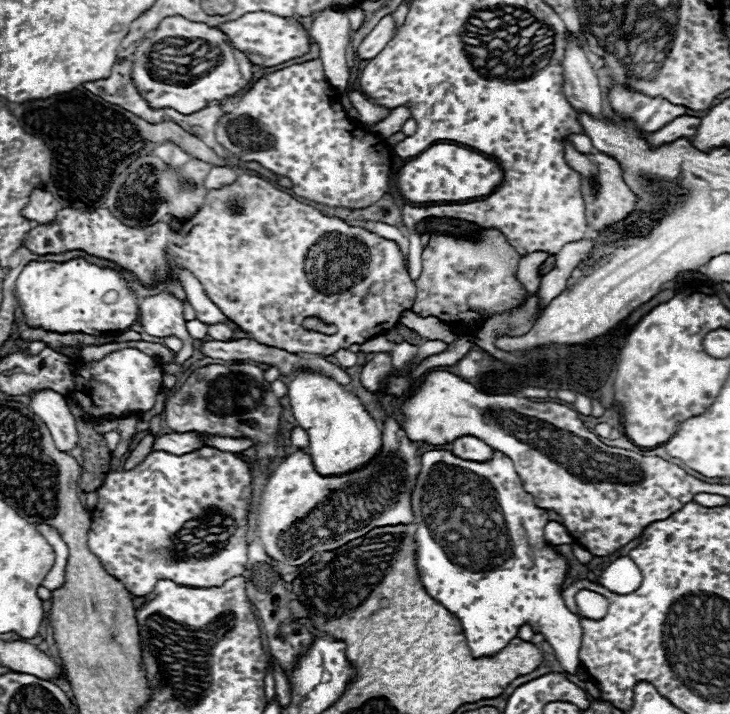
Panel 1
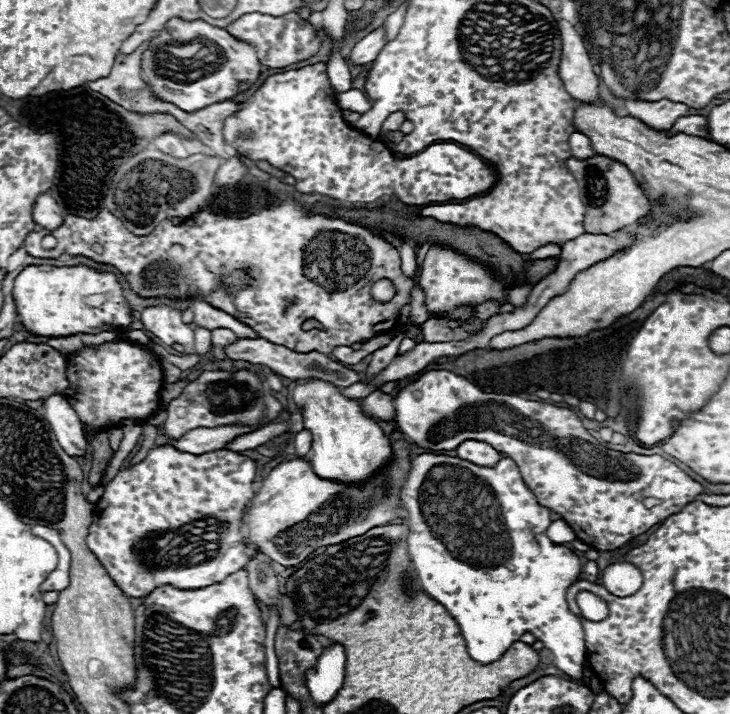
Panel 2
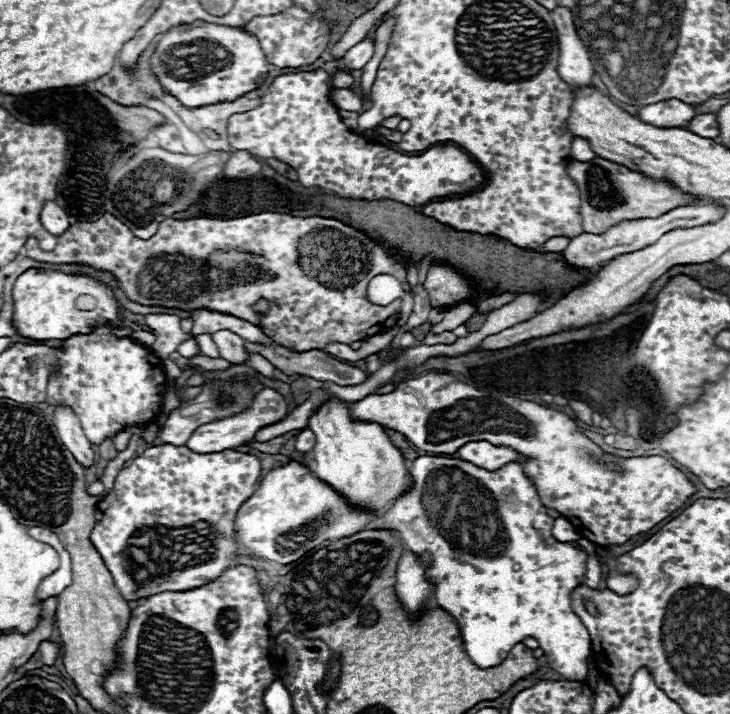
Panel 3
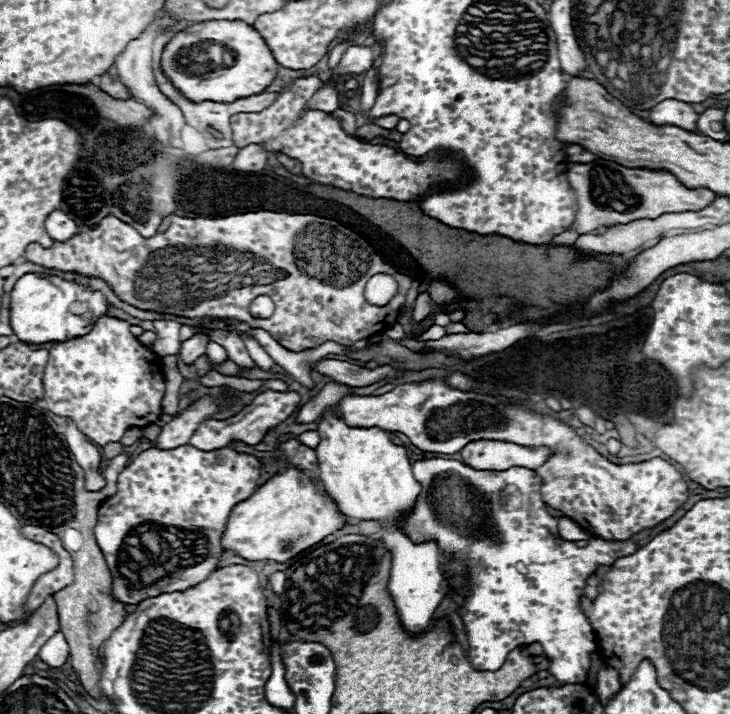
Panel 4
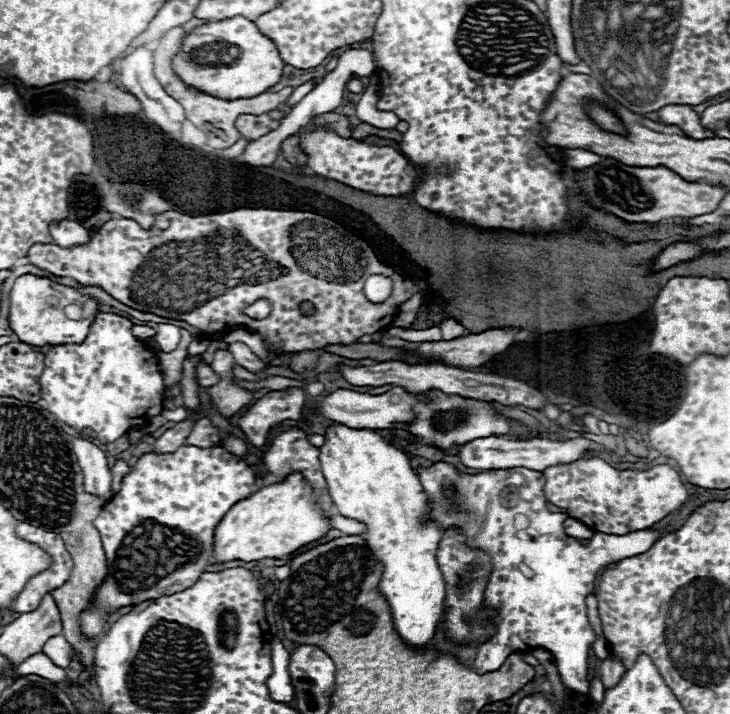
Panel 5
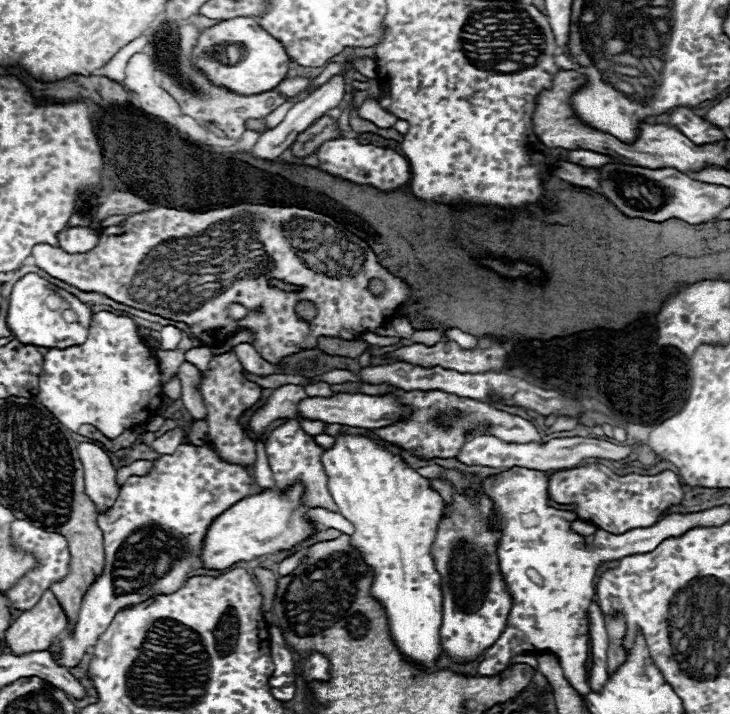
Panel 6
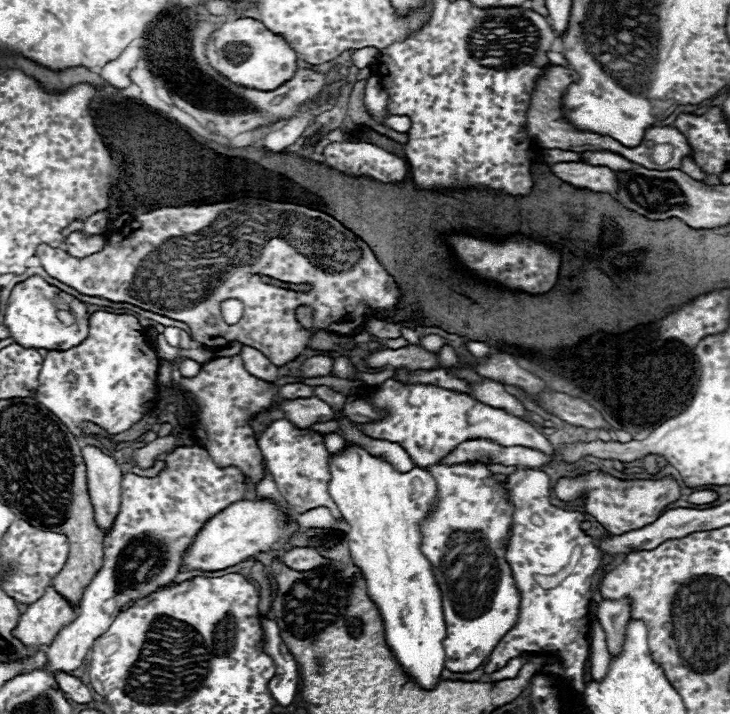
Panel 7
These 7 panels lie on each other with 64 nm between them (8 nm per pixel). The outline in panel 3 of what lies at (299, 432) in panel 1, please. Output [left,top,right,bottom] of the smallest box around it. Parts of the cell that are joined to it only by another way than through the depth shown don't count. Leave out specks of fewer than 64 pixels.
[296,428,316,454]

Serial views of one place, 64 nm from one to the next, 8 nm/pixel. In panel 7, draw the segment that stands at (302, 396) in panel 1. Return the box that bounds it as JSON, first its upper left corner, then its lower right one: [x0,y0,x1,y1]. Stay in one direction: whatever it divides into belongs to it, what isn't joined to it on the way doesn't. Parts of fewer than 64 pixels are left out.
[328,442,446,688]

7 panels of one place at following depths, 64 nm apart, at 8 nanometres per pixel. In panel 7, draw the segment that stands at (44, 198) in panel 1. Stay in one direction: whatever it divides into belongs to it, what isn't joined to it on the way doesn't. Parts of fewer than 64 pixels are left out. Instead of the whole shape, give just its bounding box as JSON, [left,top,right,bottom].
[64,230,104,258]

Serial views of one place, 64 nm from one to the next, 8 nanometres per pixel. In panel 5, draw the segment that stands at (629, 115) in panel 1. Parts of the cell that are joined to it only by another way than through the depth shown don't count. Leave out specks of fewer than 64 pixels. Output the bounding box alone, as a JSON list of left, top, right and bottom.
[658,104,714,140]

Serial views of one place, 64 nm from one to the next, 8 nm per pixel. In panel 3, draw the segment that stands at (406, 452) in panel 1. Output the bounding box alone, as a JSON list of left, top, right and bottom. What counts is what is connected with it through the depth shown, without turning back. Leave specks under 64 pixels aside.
[238,462,376,564]

